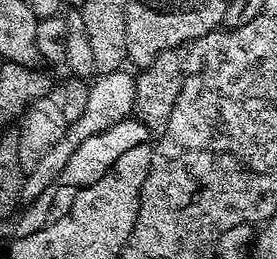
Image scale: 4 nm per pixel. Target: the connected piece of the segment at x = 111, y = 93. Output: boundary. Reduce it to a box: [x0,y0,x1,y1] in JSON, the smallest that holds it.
[22,77,135,201]

